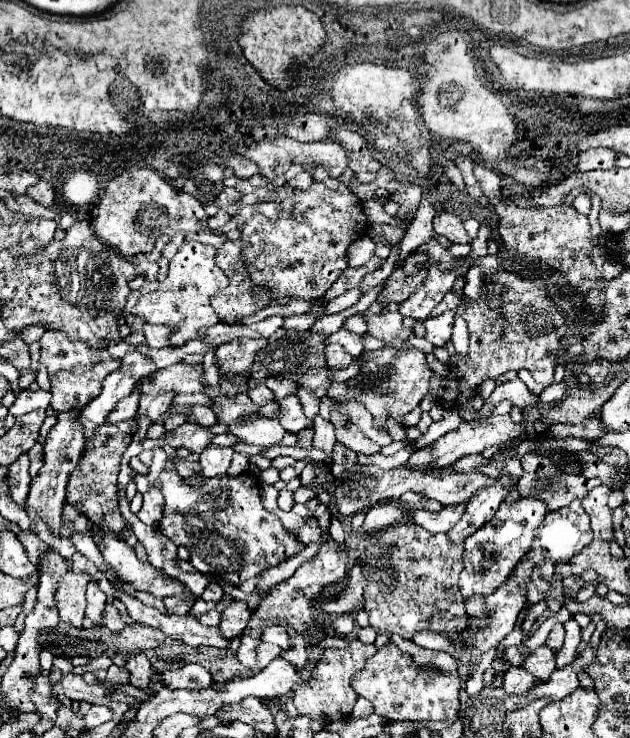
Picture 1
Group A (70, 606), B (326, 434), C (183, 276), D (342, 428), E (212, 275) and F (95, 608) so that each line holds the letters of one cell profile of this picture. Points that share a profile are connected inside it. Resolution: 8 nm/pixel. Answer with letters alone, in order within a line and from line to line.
A
B
C E
D
F

